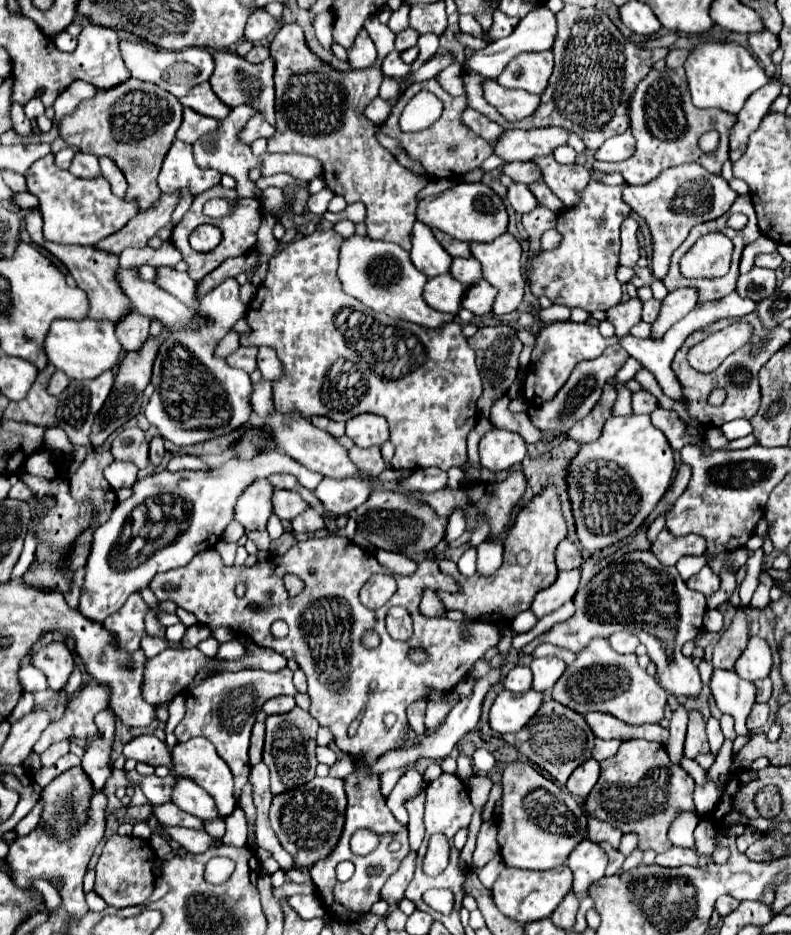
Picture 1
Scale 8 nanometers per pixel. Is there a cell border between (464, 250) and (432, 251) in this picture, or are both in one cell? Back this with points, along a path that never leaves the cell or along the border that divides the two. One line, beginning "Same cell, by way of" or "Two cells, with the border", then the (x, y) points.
Two cells, with the border (433, 229), (436, 240), (440, 242), (442, 248), (453, 259)

